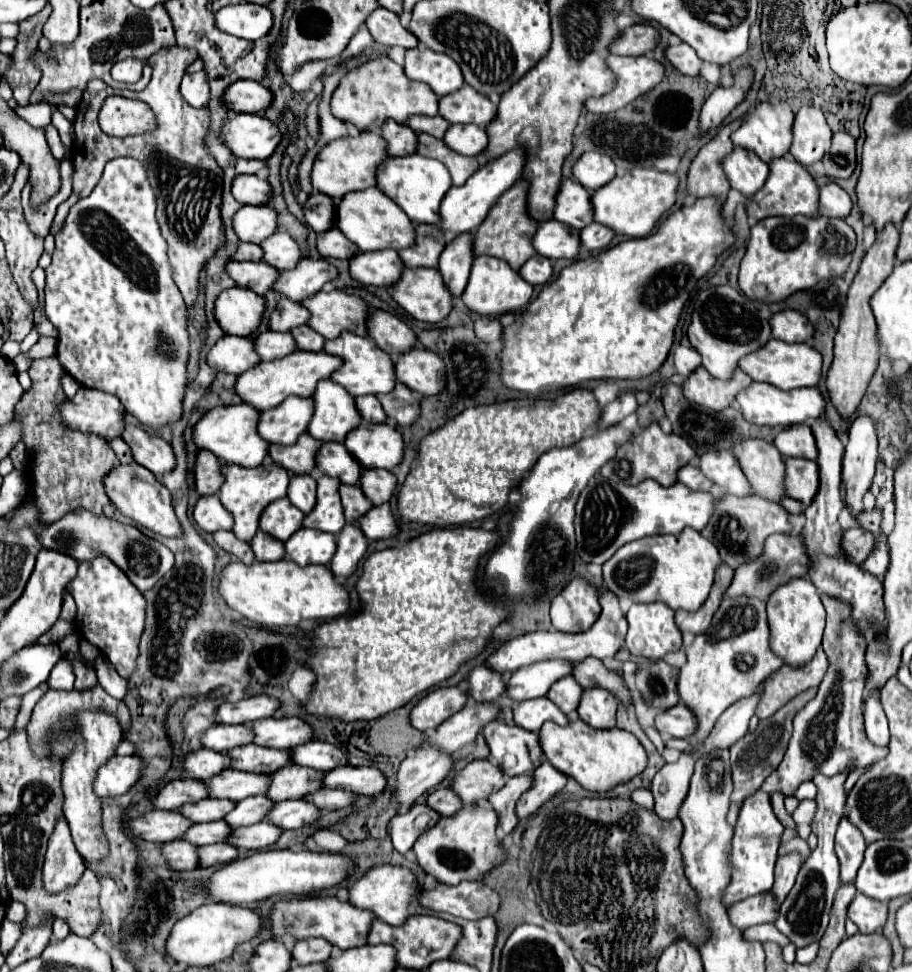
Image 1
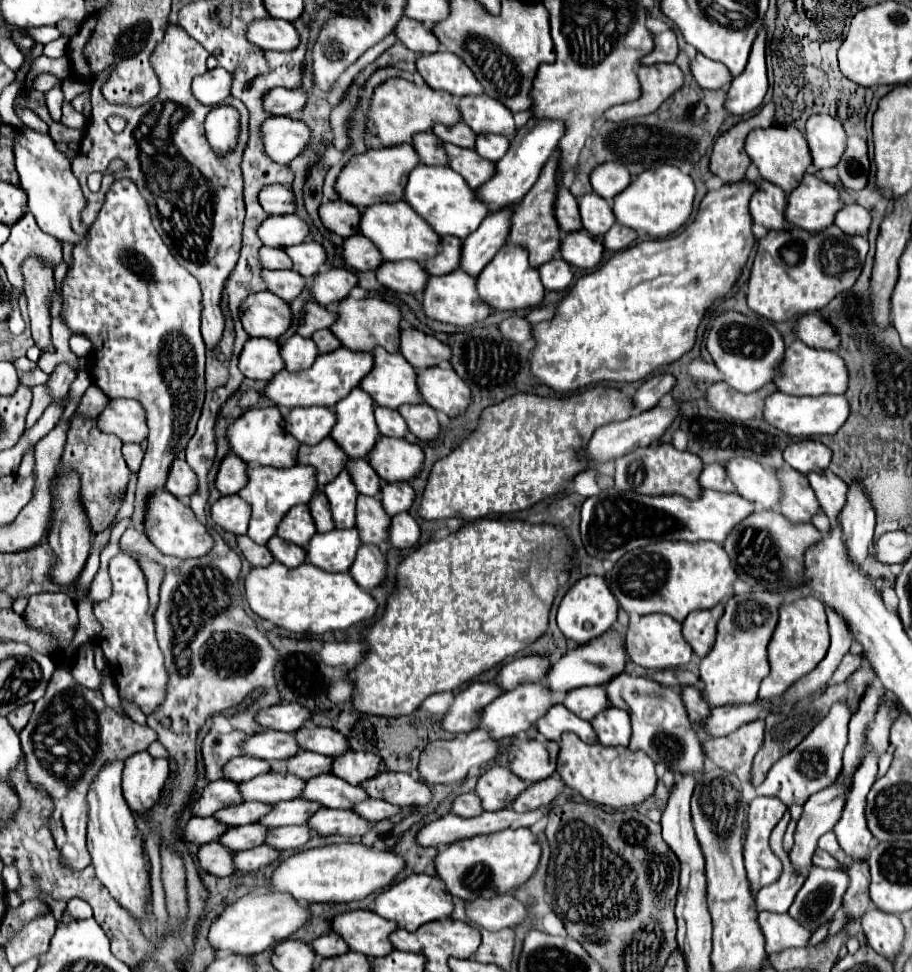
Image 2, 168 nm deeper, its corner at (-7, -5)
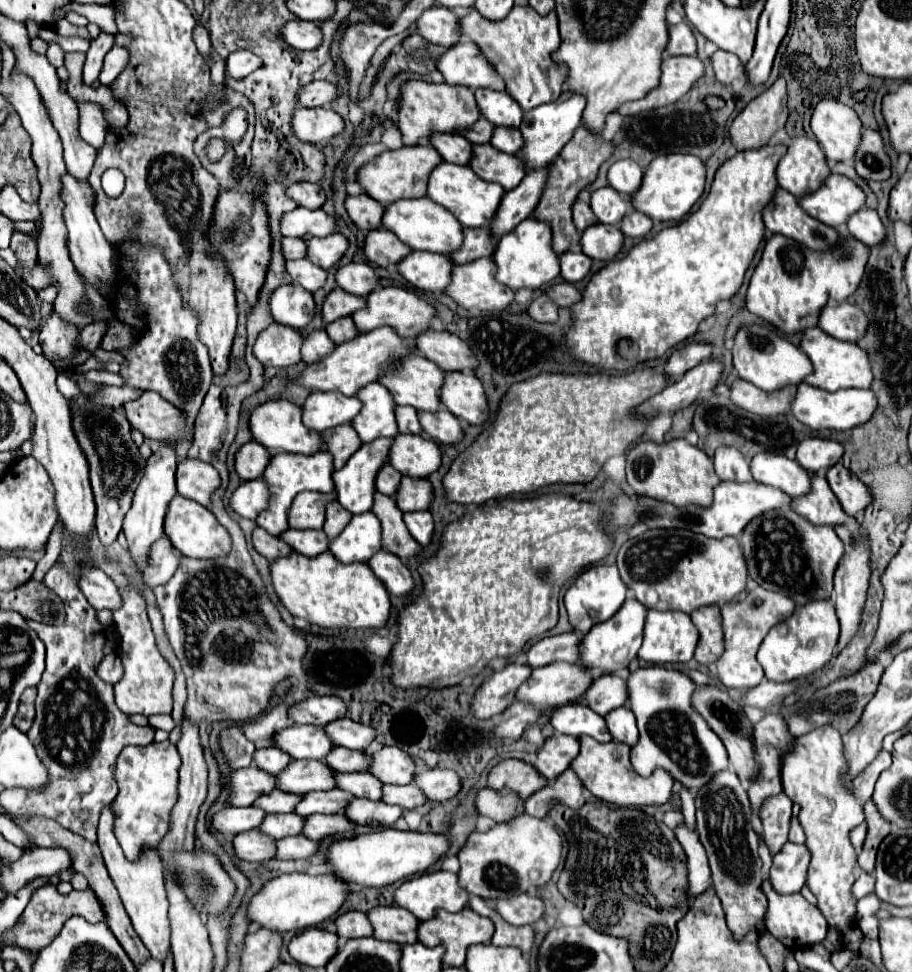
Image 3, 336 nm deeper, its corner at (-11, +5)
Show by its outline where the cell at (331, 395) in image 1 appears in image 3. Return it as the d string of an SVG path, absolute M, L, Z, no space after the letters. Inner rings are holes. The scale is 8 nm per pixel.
M369 383L365 389L357 393L363 403L359 415L351 421L357 429L363 443L369 443L377 437L395 437L397 421L395 421L395 401L393 395L381 383Z

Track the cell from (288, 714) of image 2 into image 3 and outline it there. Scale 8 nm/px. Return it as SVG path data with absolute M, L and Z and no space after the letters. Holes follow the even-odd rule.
M335 695L309 697L289 709L289 719L293 723L309 723L309 725L325 727L329 721L345 717L345 713L347 713L345 703Z

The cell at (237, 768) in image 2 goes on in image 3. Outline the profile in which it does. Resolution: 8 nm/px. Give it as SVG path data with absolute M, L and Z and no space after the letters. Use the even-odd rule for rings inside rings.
M269 747L269 749L255 751L253 761L257 763L259 769L265 769L267 773L277 775L277 773L281 773L281 769L285 769L285 765L289 765L291 757L285 751L277 749L277 747Z

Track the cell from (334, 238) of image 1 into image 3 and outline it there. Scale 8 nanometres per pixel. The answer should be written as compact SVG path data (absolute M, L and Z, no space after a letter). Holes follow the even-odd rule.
M375 229L365 239L365 255L371 263L379 267L397 265L405 255L409 255L409 247L405 247L395 233L389 233L387 229Z

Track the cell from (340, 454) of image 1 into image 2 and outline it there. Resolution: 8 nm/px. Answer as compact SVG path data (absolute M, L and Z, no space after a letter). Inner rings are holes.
M349 459L345 465L345 471L349 471L359 493L363 493L363 495L379 493L381 477L371 469L371 465L365 459Z

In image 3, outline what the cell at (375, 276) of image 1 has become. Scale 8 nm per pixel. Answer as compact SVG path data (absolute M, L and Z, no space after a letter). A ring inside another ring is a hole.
M429 251L409 253L399 263L399 273L417 289L445 291L445 285L449 285L449 277L453 273L453 261L449 261L447 255Z

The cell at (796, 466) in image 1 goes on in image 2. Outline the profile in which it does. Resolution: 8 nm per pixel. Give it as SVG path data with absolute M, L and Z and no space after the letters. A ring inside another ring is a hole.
M829 469L825 471L811 471L807 475L811 489L815 491L815 497L819 501L821 511L835 521L837 515L841 513L843 505L845 505L845 493L847 493L847 483L843 479L839 479L835 473L831 473Z

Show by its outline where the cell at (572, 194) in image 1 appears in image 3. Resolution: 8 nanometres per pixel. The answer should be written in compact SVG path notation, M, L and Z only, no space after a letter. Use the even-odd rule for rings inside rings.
M603 187L591 193L591 209L601 223L621 223L621 217L625 217L629 207L629 199L621 199L613 187Z

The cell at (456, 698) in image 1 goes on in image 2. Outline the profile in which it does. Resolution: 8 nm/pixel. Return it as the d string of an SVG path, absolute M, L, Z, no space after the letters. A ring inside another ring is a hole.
M471 683L467 689L459 691L441 721L441 729L449 733L467 733L473 731L479 723L479 715L485 705L493 701L493 697L501 695L497 685L487 683Z

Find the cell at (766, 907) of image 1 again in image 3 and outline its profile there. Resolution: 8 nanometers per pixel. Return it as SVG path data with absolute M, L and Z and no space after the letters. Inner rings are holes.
M785 843L783 849L773 857L771 883L779 893L799 893L807 879L809 849L805 845Z

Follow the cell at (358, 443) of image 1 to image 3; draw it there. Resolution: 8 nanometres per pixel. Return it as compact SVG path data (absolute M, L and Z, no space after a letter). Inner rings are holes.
M397 435L389 453L389 465L409 477L425 479L441 465L439 443L421 435Z

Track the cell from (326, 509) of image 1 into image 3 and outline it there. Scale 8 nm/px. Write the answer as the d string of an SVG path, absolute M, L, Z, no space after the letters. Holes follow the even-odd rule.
M379 437L371 443L365 443L343 469L333 473L335 491L339 503L349 509L353 515L365 513L373 507L375 479L381 465L389 459L389 449L393 439Z

